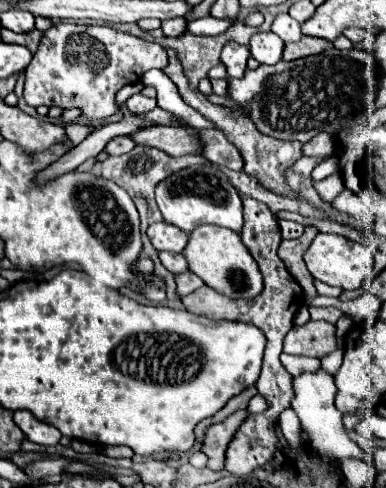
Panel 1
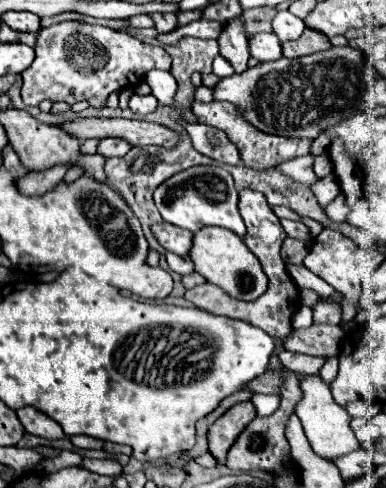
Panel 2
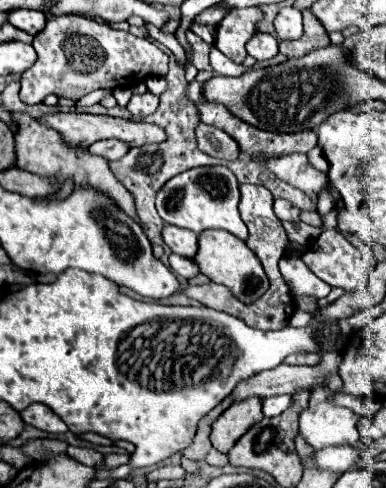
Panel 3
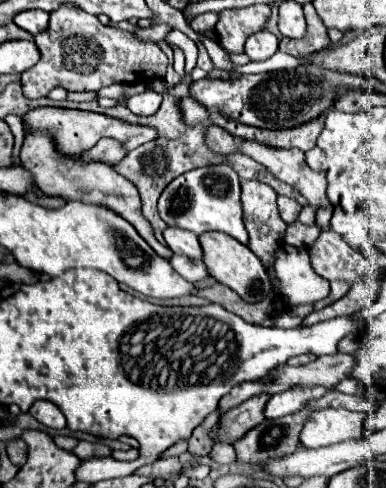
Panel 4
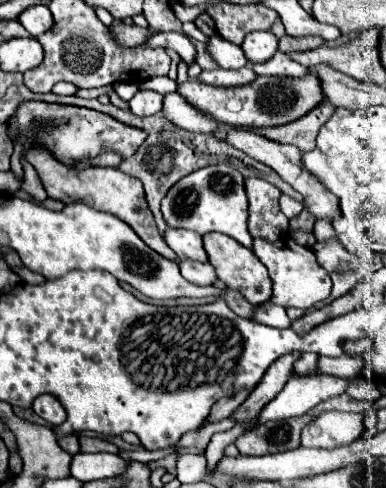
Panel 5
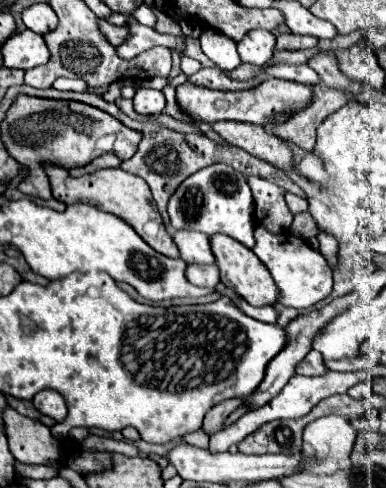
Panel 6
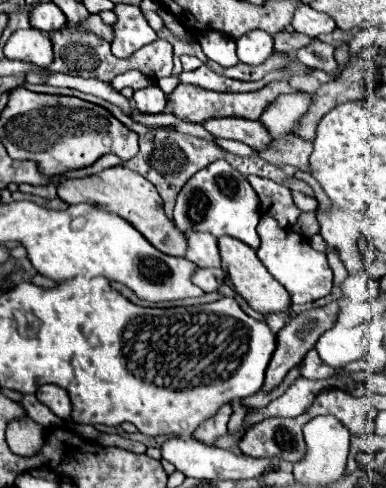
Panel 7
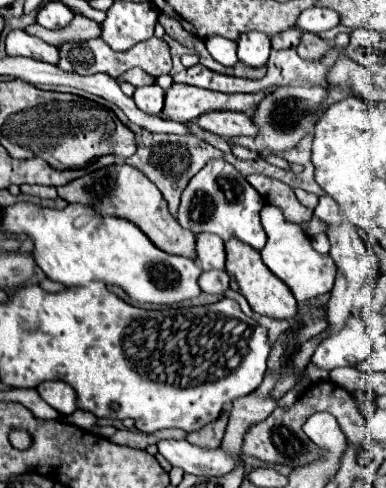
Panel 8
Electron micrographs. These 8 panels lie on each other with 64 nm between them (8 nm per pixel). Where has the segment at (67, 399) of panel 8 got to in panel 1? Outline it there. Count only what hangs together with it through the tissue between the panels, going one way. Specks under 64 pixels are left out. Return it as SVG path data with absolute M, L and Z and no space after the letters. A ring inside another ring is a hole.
M16 410L14 420L20 426L20 430L26 434L26 438L32 442L52 446L52 444L58 444L62 438L58 428L52 428L52 424L44 424L36 420L36 416L32 416L32 412L28 410Z

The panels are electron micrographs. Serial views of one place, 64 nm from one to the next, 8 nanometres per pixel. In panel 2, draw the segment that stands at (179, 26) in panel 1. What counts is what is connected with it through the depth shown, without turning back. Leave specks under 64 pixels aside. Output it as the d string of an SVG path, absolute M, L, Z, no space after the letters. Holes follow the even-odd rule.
M154 12L154 14L148 14L152 20L154 20L154 28L158 32L170 32L176 28L176 14L160 14L160 12Z

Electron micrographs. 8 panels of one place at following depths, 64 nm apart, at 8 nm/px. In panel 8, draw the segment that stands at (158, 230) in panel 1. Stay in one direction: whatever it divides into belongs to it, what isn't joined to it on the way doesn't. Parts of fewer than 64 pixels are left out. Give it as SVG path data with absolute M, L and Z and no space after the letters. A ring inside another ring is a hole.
M206 232L198 234L196 252L198 252L202 270L224 270L226 268L224 240L220 240L220 236L212 236Z

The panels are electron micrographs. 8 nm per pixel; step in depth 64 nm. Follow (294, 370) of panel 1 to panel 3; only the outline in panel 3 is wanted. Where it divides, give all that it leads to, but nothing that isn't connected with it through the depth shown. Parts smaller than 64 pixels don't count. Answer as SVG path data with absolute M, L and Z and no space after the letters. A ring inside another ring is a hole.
M292 354L284 360L284 364L318 364L320 354Z

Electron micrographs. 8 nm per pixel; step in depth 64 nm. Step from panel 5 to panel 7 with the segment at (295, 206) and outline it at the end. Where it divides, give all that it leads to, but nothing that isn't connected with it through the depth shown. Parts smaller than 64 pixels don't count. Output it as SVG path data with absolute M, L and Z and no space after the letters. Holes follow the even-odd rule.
M292 192L294 196L294 204L302 210L302 212L314 212L318 208L318 202L314 196L306 196L302 192Z

